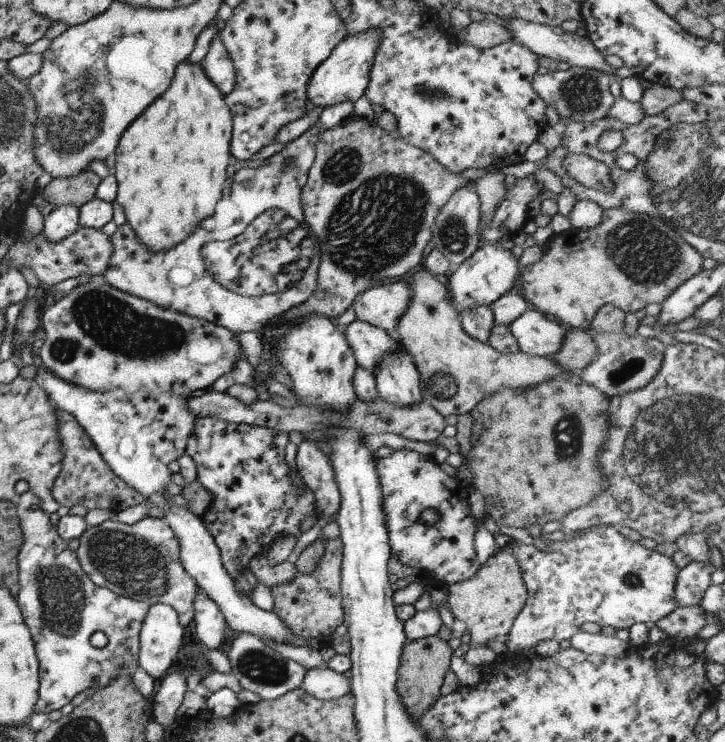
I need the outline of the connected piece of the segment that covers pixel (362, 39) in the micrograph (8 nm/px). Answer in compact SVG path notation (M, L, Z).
M366 29L352 37L345 36L331 54L317 66L306 84L307 102L311 107L324 109L339 102L355 102L363 96L370 81L370 68L378 41L378 29Z

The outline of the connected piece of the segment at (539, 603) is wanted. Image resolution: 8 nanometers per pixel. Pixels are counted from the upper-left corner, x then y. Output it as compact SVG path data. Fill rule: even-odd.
M594 524L591 530L586 530L579 538L566 542L555 541L547 547L547 552L532 545L507 547L518 562L527 589L525 604L513 620L507 638L503 639L510 654L528 655L530 648L543 640L570 640L584 622L612 626L615 630L628 629L631 624L652 626L677 608L674 586L679 569L672 557L657 552L655 548L646 549L637 541L627 540L615 524Z

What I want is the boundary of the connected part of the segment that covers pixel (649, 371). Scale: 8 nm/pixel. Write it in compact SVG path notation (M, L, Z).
M624 332L603 333L600 335L592 333L592 336L594 343L597 345L598 353L577 374L583 382L598 388L608 398L642 389L652 381L662 365L666 346L656 337L640 337L638 334L629 337Z

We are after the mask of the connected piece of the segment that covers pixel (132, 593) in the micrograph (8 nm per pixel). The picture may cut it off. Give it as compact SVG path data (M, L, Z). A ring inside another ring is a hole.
M143 517L130 525L107 519L87 527L78 541L77 560L93 584L148 605L169 605L175 609L179 624L190 628L197 586L181 566L177 539L165 519Z

